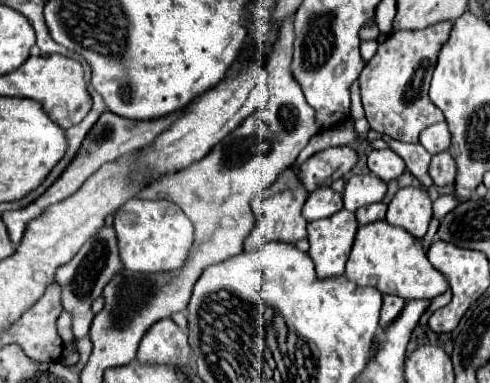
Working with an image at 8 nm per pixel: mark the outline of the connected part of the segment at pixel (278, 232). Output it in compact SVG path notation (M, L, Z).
M288 167L274 185L270 185L268 189L264 189L260 195L256 195L252 199L252 209L254 209L254 217L256 217L256 227L252 229L252 233L248 235L246 243L244 243L244 251L256 251L260 249L264 243L270 241L282 241L282 243L292 243L296 245L300 239L306 239L306 221L302 217L302 205L306 201L308 193L304 191L304 187L298 181L298 169Z

